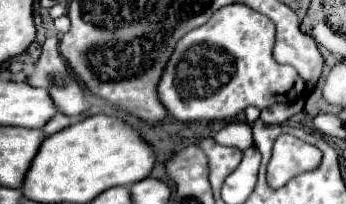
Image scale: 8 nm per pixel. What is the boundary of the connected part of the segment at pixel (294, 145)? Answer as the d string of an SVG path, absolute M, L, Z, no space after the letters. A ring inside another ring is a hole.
M280 135L274 143L274 161L268 163L268 185L284 187L292 177L314 171L322 163L322 151L292 135Z

